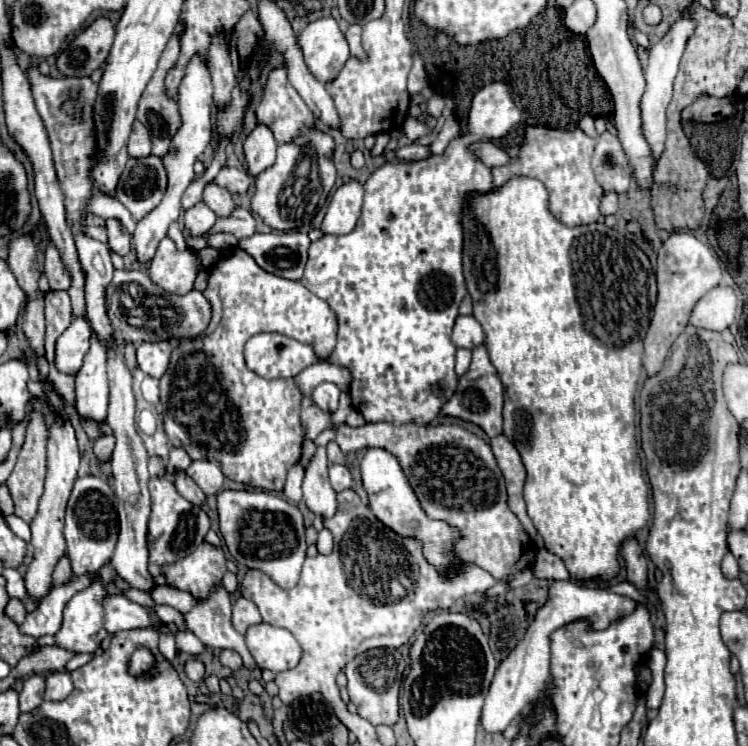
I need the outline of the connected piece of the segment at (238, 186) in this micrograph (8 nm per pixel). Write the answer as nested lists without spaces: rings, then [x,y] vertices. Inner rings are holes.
[[[222,166],[222,170],[214,178],[214,184],[222,186],[230,194],[238,194],[238,196],[244,196],[254,182],[256,182],[256,176],[250,176],[244,170],[236,170],[236,168],[228,168],[228,166]]]

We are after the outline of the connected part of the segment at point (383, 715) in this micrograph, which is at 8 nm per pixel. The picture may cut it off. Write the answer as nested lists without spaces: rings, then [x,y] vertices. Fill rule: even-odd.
[[[376,648],[364,654],[358,654],[344,668],[348,678],[348,694],[356,704],[358,714],[366,718],[370,724],[386,724],[392,726],[398,720],[398,690],[402,684],[402,674],[406,670],[406,660],[400,656],[396,648]]]

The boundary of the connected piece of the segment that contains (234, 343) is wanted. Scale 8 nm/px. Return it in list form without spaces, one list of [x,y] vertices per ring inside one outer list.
[[[234,248],[216,262],[209,272],[204,296],[212,304],[212,316],[207,329],[198,338],[180,340],[172,352],[170,366],[160,378],[160,402],[164,410],[164,430],[168,440],[186,450],[192,460],[214,460],[226,478],[250,488],[280,492],[286,482],[286,472],[300,460],[304,430],[300,424],[302,392],[292,378],[264,380],[246,368],[242,350],[248,338],[256,332],[278,332],[298,342],[310,344],[320,358],[328,358],[336,344],[338,322],[330,304],[314,296],[300,282],[286,280],[262,270],[252,256],[242,248]]]

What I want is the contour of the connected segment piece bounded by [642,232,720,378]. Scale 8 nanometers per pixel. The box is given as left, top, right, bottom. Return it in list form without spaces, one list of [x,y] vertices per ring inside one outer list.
[[[674,232],[658,250],[658,264],[656,264],[656,278],[658,278],[658,302],[654,306],[654,316],[650,320],[650,328],[644,338],[644,356],[642,364],[646,376],[656,376],[674,344],[674,340],[684,332],[690,320],[690,312],[694,304],[710,292],[720,282],[720,268],[716,264],[716,254],[710,246],[702,244],[690,232]]]

